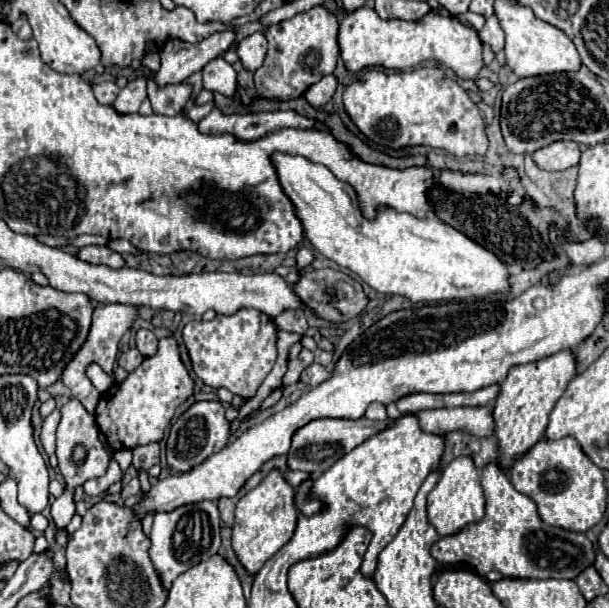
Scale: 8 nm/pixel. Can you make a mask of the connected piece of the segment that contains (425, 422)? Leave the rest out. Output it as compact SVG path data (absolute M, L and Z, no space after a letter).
M441 408L441 410L421 410L417 412L421 428L425 432L449 434L453 430L463 430L473 436L493 434L493 408Z

